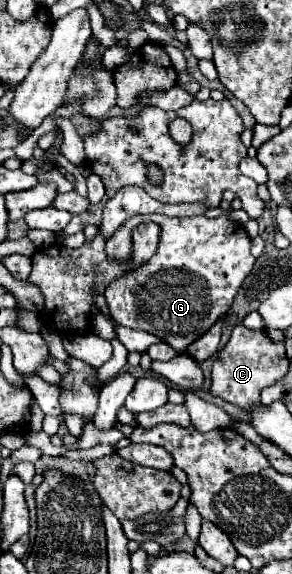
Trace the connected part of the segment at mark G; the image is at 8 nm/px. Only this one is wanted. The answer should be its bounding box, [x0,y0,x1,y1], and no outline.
[104,214,256,352]

